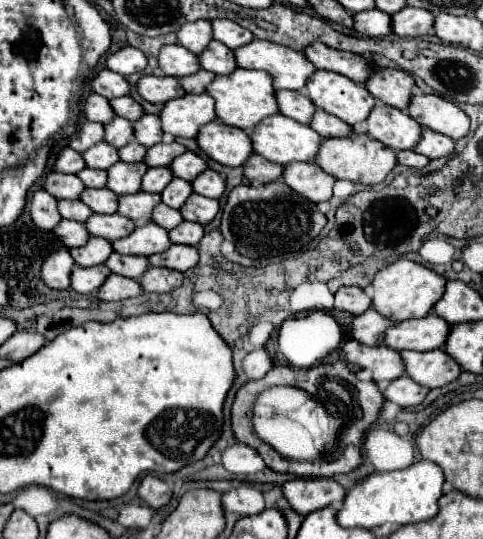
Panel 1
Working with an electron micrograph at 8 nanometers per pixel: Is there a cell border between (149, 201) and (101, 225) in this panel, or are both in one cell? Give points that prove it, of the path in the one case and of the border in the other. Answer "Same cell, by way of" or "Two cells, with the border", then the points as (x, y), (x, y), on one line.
Two cells, with the border (117, 213), (121, 214), (122, 216), (125, 216), (126, 218), (130, 218), (130, 220), (133, 220), (135, 223), (138, 224)

